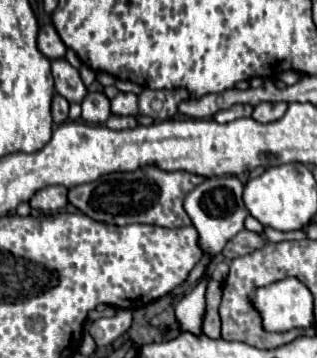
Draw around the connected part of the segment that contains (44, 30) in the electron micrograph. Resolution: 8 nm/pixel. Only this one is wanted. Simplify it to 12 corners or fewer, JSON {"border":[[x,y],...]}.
{"border":[[43,25],[37,47],[49,59],[65,57],[67,47],[53,25]]}

